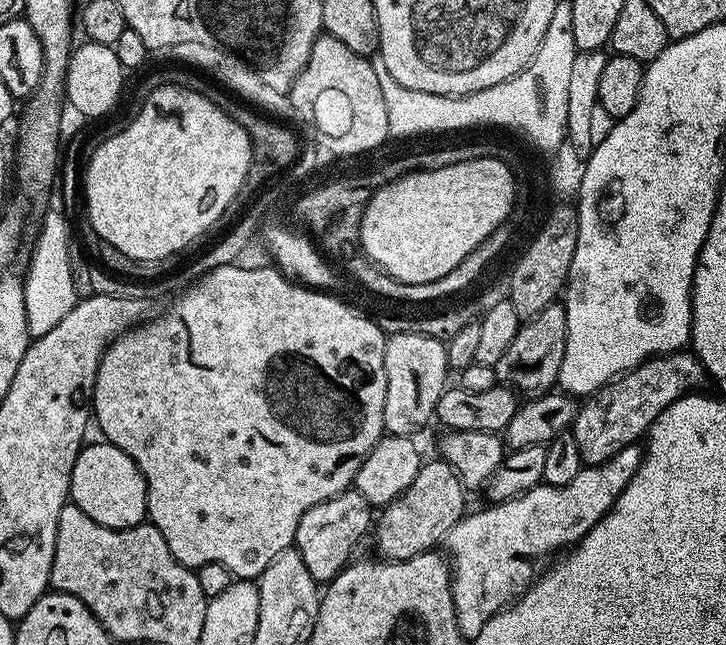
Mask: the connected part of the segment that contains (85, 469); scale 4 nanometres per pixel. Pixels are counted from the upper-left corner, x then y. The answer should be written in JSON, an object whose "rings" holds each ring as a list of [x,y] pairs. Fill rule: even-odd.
{"rings":[[[85,443],[74,462],[74,470],[68,487],[71,503],[76,504],[78,510],[82,510],[82,514],[94,518],[94,522],[98,522],[107,528],[133,528],[145,523],[148,515],[148,487],[144,481],[144,476],[138,470],[136,463],[130,458],[130,454],[118,450],[118,446],[113,444],[99,443]]]}

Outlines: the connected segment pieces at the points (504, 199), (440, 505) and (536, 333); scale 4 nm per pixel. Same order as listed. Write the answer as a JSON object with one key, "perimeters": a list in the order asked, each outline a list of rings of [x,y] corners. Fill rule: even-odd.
{"perimeters":[[[[500,160],[458,162],[450,166],[442,166],[442,170],[430,170],[429,168],[425,168],[422,172],[410,172],[403,176],[398,176],[388,184],[384,184],[382,187],[375,189],[363,205],[360,237],[358,239],[359,247],[362,249],[362,252],[364,248],[365,254],[373,260],[374,263],[372,264],[375,265],[377,269],[383,270],[395,280],[400,280],[406,284],[434,282],[435,279],[442,278],[443,275],[449,274],[450,270],[462,262],[462,258],[470,254],[490,233],[508,220],[506,219],[507,216],[511,214],[512,210],[514,211],[518,191],[518,184],[516,184],[516,180],[512,176],[514,176],[513,169],[504,165]]],[[[444,459],[421,463],[414,482],[394,502],[383,505],[374,524],[376,548],[386,560],[409,560],[423,552],[431,552],[436,543],[447,541],[448,532],[466,514],[466,490],[455,470]]],[[[563,303],[551,304],[546,306],[546,310],[527,317],[521,323],[518,334],[514,334],[514,342],[510,342],[506,354],[502,354],[502,358],[498,358],[498,362],[494,366],[497,381],[501,385],[515,390],[524,398],[544,396],[553,391],[560,378],[562,358],[566,354],[567,337],[568,327]]]]}

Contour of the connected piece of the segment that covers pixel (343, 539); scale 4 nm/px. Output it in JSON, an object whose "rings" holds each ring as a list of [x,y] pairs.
{"rings":[[[349,490],[322,502],[318,506],[310,506],[306,514],[302,514],[302,522],[298,522],[296,531],[297,552],[302,554],[302,562],[306,562],[306,570],[317,582],[327,582],[348,567],[353,559],[352,551],[360,544],[364,535],[369,535],[374,524],[374,508],[354,490]]]}

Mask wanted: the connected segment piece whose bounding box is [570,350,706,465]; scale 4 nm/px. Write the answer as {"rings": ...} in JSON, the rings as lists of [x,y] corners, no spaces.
{"rings":[[[691,351],[668,352],[664,356],[653,356],[652,359],[642,362],[637,368],[624,372],[621,376],[604,384],[598,391],[592,393],[577,407],[576,421],[571,426],[570,433],[577,442],[580,456],[585,465],[601,464],[614,454],[618,454],[630,444],[635,444],[647,433],[648,427],[678,398],[695,393],[706,381],[706,373],[700,359]]]}

